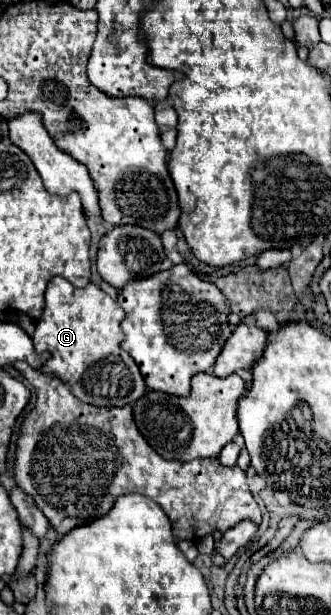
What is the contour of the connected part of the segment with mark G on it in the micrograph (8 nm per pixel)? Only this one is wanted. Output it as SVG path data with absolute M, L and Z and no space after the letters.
M63 276L51 278L47 284L47 292L45 292L43 318L37 322L37 328L33 334L35 352L37 354L43 354L45 350L51 352L51 358L43 366L43 372L53 374L61 382L69 384L73 394L81 402L87 402L93 406L135 404L145 394L145 382L143 382L143 376L141 376L137 364L133 362L133 358L127 352L123 352L119 346L123 340L123 332L121 332L121 320L123 318L125 318L125 312L121 310L121 306L115 300L111 300L99 286L89 282L85 288L75 288Z

